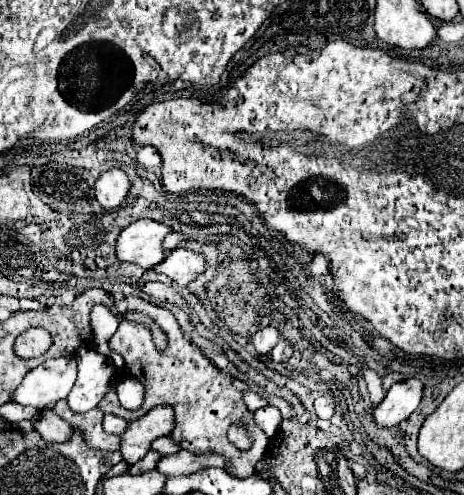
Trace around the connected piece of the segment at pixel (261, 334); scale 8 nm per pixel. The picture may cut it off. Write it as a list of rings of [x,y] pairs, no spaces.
[[[264,327],[252,335],[252,345],[258,355],[268,355],[278,341],[280,341],[280,335],[274,327]]]

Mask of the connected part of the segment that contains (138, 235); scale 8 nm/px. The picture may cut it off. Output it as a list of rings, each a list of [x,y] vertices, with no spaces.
[[[140,219],[130,223],[120,235],[116,243],[116,255],[122,263],[134,263],[138,267],[150,269],[154,263],[160,263],[166,255],[162,249],[162,239],[170,233],[170,229],[152,219]]]

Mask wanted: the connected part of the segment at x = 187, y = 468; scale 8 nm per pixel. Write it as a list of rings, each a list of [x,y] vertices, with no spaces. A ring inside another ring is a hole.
[[[178,451],[174,455],[164,455],[158,461],[156,471],[162,471],[162,475],[166,475],[166,477],[174,477],[174,475],[196,473],[202,467],[224,467],[224,459],[220,455],[200,455],[200,457],[196,457],[190,451]]]

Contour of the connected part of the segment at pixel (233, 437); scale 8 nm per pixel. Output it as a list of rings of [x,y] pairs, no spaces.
[[[230,427],[228,429],[228,439],[230,439],[230,443],[234,443],[234,447],[238,447],[238,449],[250,449],[252,441],[248,438],[248,432],[244,431],[242,427]]]

